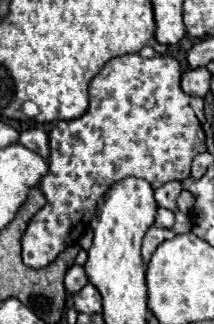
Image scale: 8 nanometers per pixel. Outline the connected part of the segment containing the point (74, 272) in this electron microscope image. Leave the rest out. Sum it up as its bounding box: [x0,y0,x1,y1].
[65,266,89,294]

